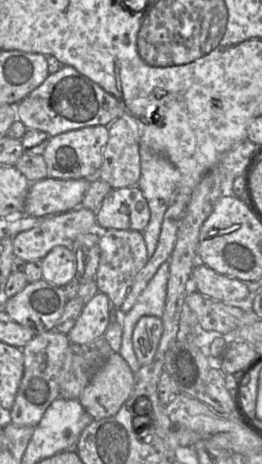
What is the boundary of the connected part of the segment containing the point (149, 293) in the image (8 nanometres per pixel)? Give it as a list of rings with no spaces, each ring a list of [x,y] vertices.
[[[164,262],[148,282],[132,309],[125,314],[121,314],[122,341],[118,353],[134,374],[142,367],[133,349],[132,335],[134,327],[143,316],[155,316],[158,318],[163,316],[168,279],[169,262]]]

